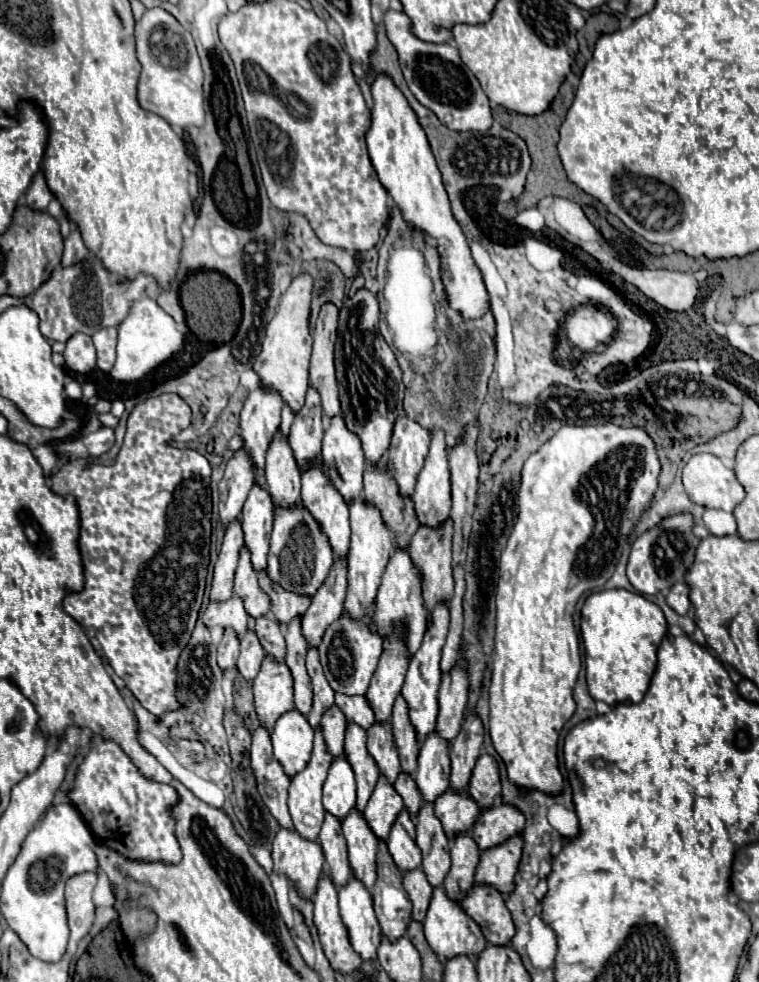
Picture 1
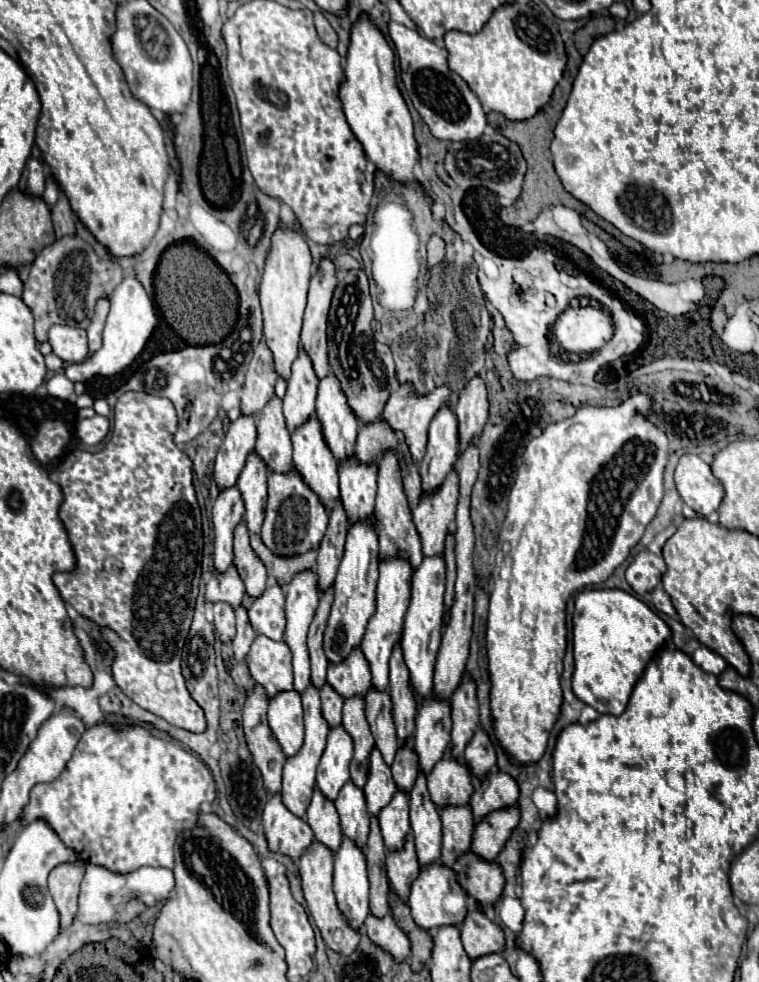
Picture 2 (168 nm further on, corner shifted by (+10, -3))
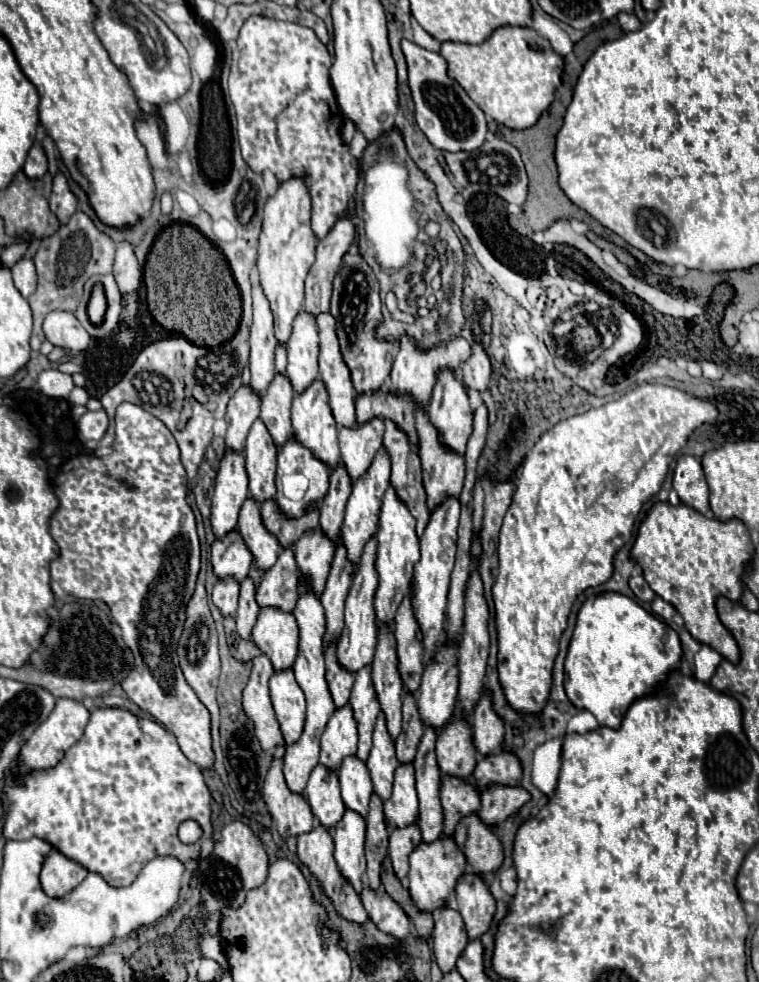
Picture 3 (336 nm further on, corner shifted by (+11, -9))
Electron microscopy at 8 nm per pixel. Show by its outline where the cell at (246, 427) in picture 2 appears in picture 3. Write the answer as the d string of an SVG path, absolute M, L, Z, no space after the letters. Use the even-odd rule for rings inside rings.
M241 386L229 400L227 404L227 436L225 436L225 446L227 450L243 450L247 432L255 418L259 418L259 408L261 408L261 396L251 388L251 386Z

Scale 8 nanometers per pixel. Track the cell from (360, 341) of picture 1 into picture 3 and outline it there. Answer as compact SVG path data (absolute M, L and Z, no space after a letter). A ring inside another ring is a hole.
M351 248L341 262L339 272L335 274L333 282L333 296L331 296L331 314L335 314L337 320L337 334L339 344L343 350L343 358L351 370L351 380L355 386L355 392L363 390L379 390L381 384L385 384L391 362L395 356L395 344L389 340L377 340L375 330L379 324L383 324L381 314L381 300L379 300L379 280L375 278L371 266L363 260L363 256Z

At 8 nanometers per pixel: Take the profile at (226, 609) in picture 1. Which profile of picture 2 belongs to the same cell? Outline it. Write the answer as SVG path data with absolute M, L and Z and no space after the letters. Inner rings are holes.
M228 568L224 576L212 576L210 582L206 584L206 602L216 604L216 602L226 602L232 608L238 608L244 596L244 584L236 572L236 568Z

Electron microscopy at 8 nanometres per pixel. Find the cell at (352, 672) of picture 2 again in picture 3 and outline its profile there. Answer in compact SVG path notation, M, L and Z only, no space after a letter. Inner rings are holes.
M371 536L369 542L363 548L361 560L357 564L357 570L353 574L353 584L349 590L349 596L345 600L345 628L339 640L339 664L347 666L347 670L361 670L363 666L371 664L371 658L375 654L377 646L377 616L375 616L375 586L377 586L377 570L375 570L375 558L377 558L377 536Z

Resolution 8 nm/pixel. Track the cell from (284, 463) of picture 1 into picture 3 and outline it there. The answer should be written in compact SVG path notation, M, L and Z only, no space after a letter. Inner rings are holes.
M275 374L273 382L263 394L261 402L261 418L271 432L277 446L287 442L291 436L291 402L293 402L293 386L285 374Z

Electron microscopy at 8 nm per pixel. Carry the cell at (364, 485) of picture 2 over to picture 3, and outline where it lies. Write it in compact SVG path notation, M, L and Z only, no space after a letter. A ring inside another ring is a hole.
M371 418L363 424L355 424L351 428L339 428L339 450L343 464L351 470L351 478L359 478L363 470L371 464L375 450L383 444L385 424L381 418Z

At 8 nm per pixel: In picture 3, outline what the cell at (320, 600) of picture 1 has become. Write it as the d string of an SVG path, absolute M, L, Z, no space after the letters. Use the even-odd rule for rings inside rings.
M339 462L331 474L329 474L329 490L321 502L321 528L325 534L331 534L331 538L339 536L339 526L343 524L343 514L347 506L347 498L351 494L353 480L347 474L345 466Z

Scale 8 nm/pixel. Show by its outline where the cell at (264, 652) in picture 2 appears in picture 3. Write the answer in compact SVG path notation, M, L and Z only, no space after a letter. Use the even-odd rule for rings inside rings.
M263 606L253 626L253 642L265 652L275 670L293 666L297 654L299 628L293 612L283 612L277 606Z

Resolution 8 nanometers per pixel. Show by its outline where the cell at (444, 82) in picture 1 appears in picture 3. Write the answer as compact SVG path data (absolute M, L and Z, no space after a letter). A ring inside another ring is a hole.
M401 42L407 68L409 68L409 88L415 102L417 126L429 138L429 142L445 152L477 150L485 142L487 122L483 110L467 96L467 92L447 76L447 62L441 54L429 52L415 42Z

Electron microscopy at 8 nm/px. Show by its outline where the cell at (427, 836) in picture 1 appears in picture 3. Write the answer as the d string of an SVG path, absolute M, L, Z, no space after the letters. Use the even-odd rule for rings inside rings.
M427 726L425 734L419 742L415 764L417 776L417 794L419 794L419 826L423 834L423 842L433 842L443 832L443 810L439 800L441 788L441 770L435 756L435 728Z

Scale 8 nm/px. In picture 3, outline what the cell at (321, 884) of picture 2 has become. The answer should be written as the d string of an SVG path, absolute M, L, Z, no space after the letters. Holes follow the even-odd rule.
M315 824L311 832L305 832L305 834L299 834L297 836L297 854L299 854L299 860L303 864L307 864L307 868L321 880L327 896L333 900L335 908L341 912L341 916L349 918L349 920L355 920L359 924L367 922L367 912L363 908L363 902L361 902L361 896L357 894L357 890L351 886L351 882L341 874L335 858L333 858L333 838L331 838L331 832L327 826L323 824Z

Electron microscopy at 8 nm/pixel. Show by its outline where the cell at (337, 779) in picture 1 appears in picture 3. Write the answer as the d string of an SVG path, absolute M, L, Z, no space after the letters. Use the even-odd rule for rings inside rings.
M349 704L337 708L327 722L327 728L321 736L321 764L339 770L339 762L347 754L357 752L357 722Z

